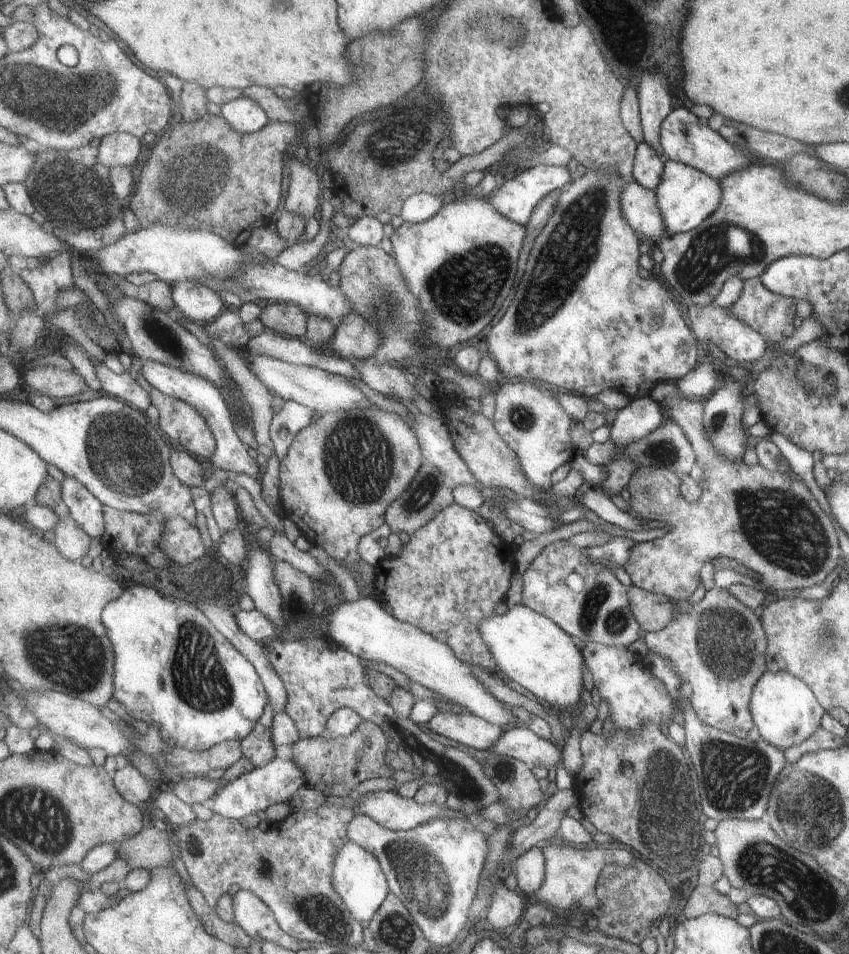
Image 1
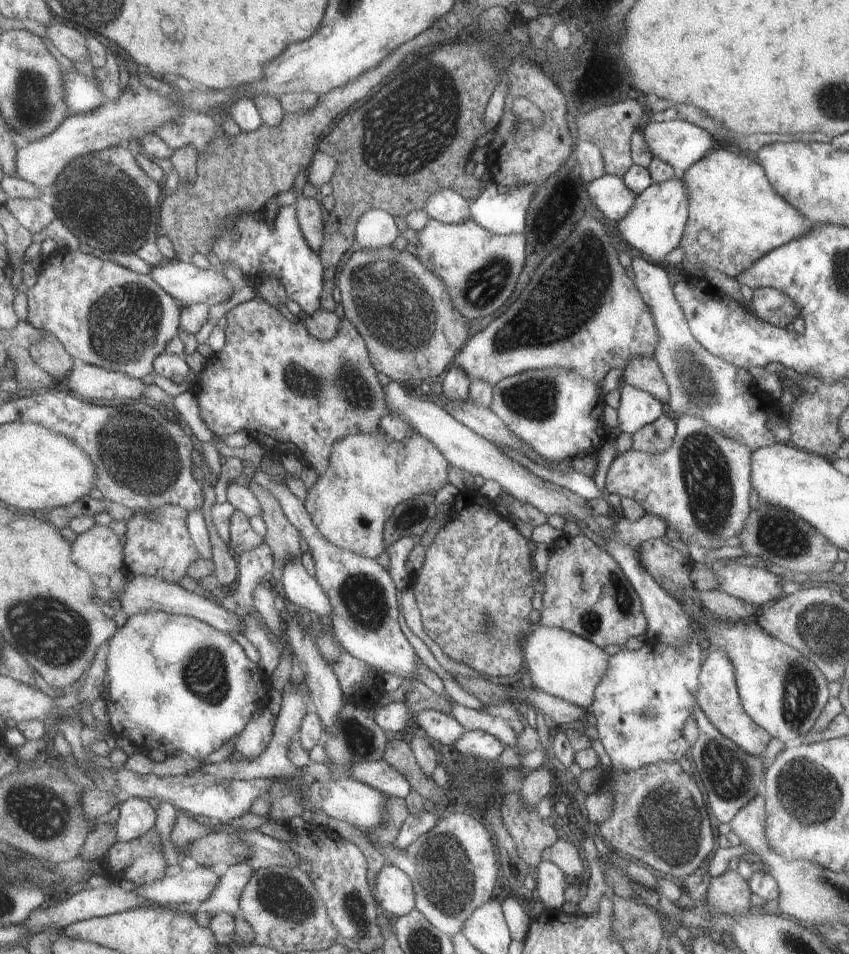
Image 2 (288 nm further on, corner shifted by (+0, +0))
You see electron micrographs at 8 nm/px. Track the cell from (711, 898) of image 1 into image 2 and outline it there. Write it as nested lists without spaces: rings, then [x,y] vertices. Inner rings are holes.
[[[727,870],[721,878],[713,878],[707,894],[707,904],[723,910],[725,914],[747,914],[751,888],[737,872]]]

